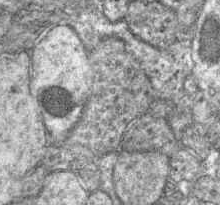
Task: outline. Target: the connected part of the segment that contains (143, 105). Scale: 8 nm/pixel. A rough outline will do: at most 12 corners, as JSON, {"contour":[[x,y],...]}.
{"contour":[[122,40],[88,53],[92,87],[64,142],[119,151],[153,90]]}

